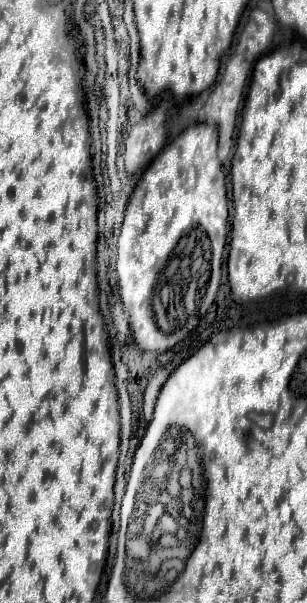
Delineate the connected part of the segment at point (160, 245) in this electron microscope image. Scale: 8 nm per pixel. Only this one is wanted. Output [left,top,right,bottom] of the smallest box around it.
[118,124,228,352]

